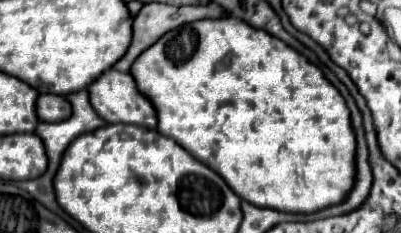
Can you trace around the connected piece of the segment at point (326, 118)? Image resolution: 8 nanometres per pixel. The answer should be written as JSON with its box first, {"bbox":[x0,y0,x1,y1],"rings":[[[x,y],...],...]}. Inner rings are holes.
{"bbox":[133,18,355,214],"rings":[[[237,18],[197,20],[197,22],[181,26],[179,30],[171,30],[169,34],[165,34],[159,42],[153,44],[153,48],[145,50],[141,58],[137,58],[133,68],[135,68],[137,84],[141,86],[141,90],[145,90],[145,94],[149,94],[149,98],[153,98],[153,106],[157,106],[157,118],[159,118],[157,130],[173,138],[179,146],[185,146],[185,150],[189,150],[189,154],[193,154],[199,162],[205,162],[209,168],[217,170],[217,174],[221,174],[221,178],[229,182],[229,188],[241,200],[247,200],[247,202],[253,202],[253,206],[265,206],[271,210],[311,214],[325,206],[339,204],[351,194],[353,184],[355,184],[355,170],[353,170],[355,166],[355,130],[351,126],[351,114],[349,114],[349,108],[343,96],[323,76],[323,72],[315,64],[311,64],[303,54],[297,54],[285,42],[269,36],[265,30],[257,30]]]}

